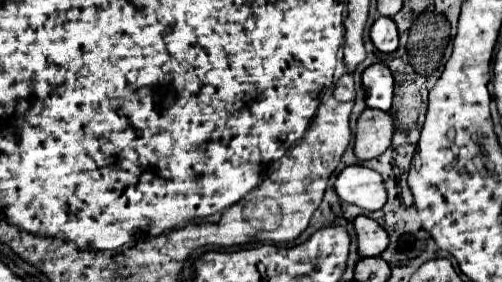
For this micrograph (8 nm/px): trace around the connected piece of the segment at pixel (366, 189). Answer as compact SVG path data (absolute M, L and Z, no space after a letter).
M361 164L347 166L337 176L335 192L343 202L355 204L367 212L379 210L387 202L387 192L381 176Z

